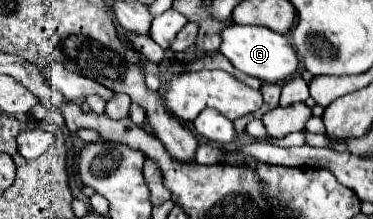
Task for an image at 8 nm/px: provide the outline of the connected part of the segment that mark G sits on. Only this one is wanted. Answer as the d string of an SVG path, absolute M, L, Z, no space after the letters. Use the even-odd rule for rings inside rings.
M230 25L222 29L222 45L218 49L238 71L258 77L266 83L286 81L298 69L298 57L286 35L268 27L256 25Z

